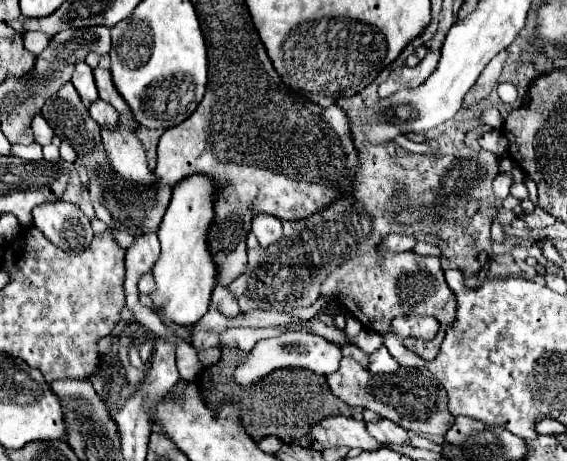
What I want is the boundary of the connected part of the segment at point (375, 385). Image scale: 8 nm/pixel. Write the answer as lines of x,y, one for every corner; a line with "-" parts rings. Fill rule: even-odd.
343,358
339,370
327,376
327,382
331,386
331,392
343,398
343,402
347,402
349,406
369,408
381,418
391,418
393,422
399,422
399,426
411,432
445,434
455,422
455,416
447,408
447,394
443,386
435,380
435,376
427,368
423,370
399,368
393,374
375,376
361,368
353,358

